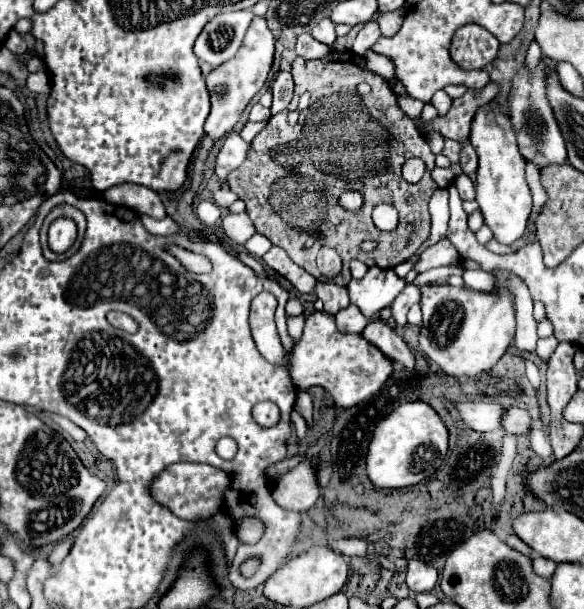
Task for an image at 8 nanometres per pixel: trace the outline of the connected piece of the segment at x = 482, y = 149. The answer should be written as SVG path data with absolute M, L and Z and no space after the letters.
M495 100L475 112L471 144L479 156L475 200L483 212L485 224L493 230L493 236L501 244L513 244L517 238L523 236L533 204L529 186L525 182L525 158L519 154L515 132L511 130L511 120L507 112Z

